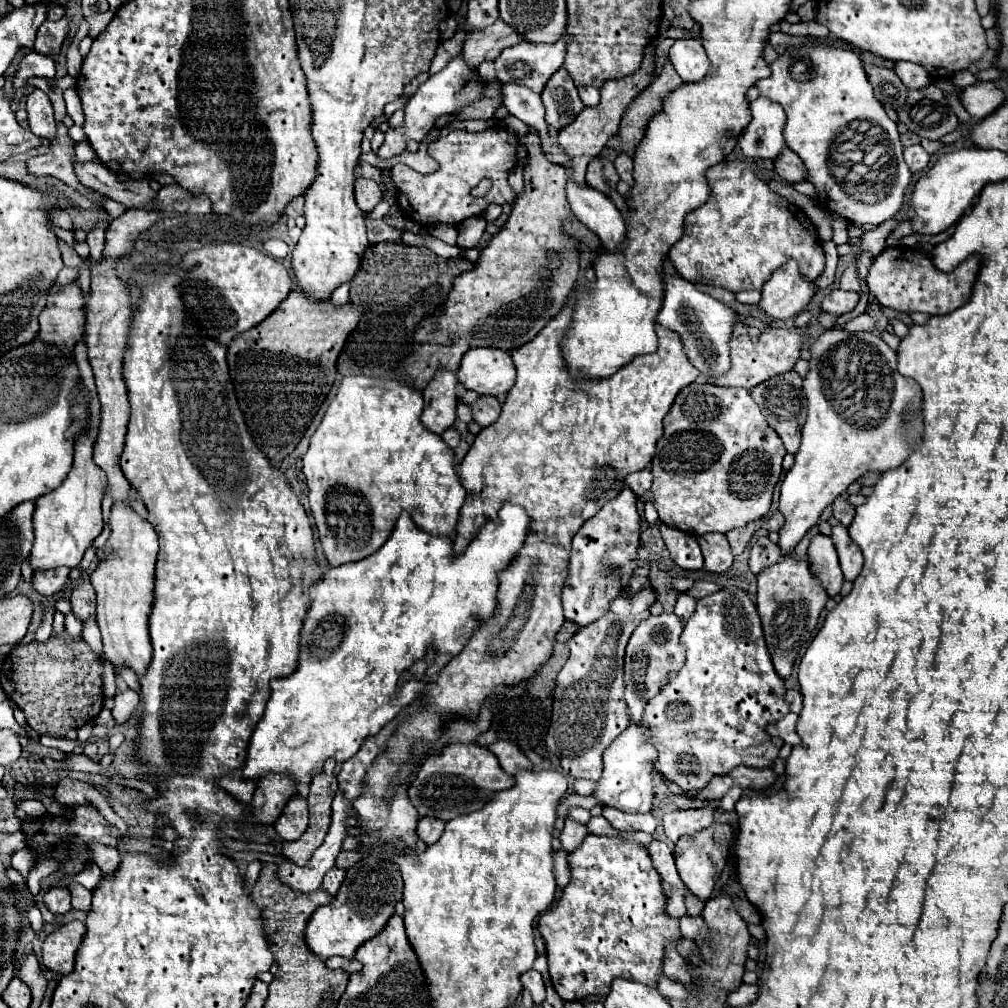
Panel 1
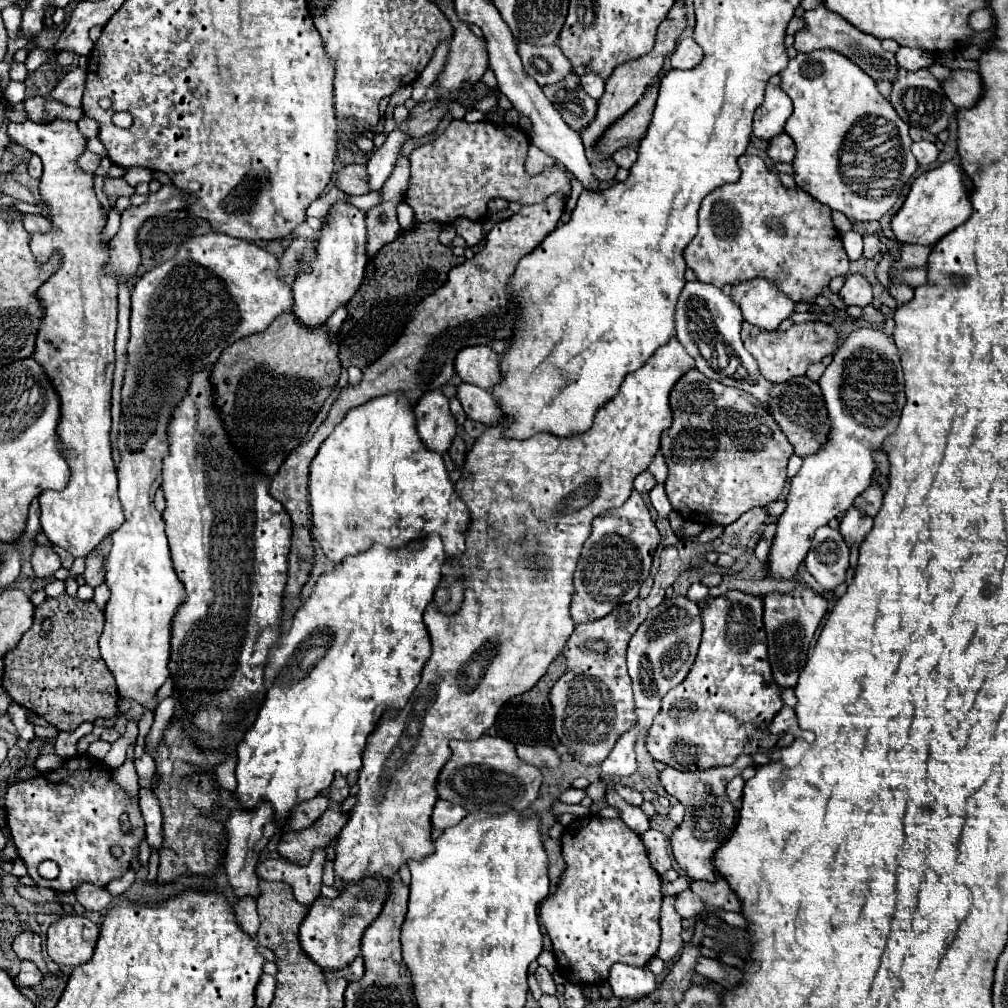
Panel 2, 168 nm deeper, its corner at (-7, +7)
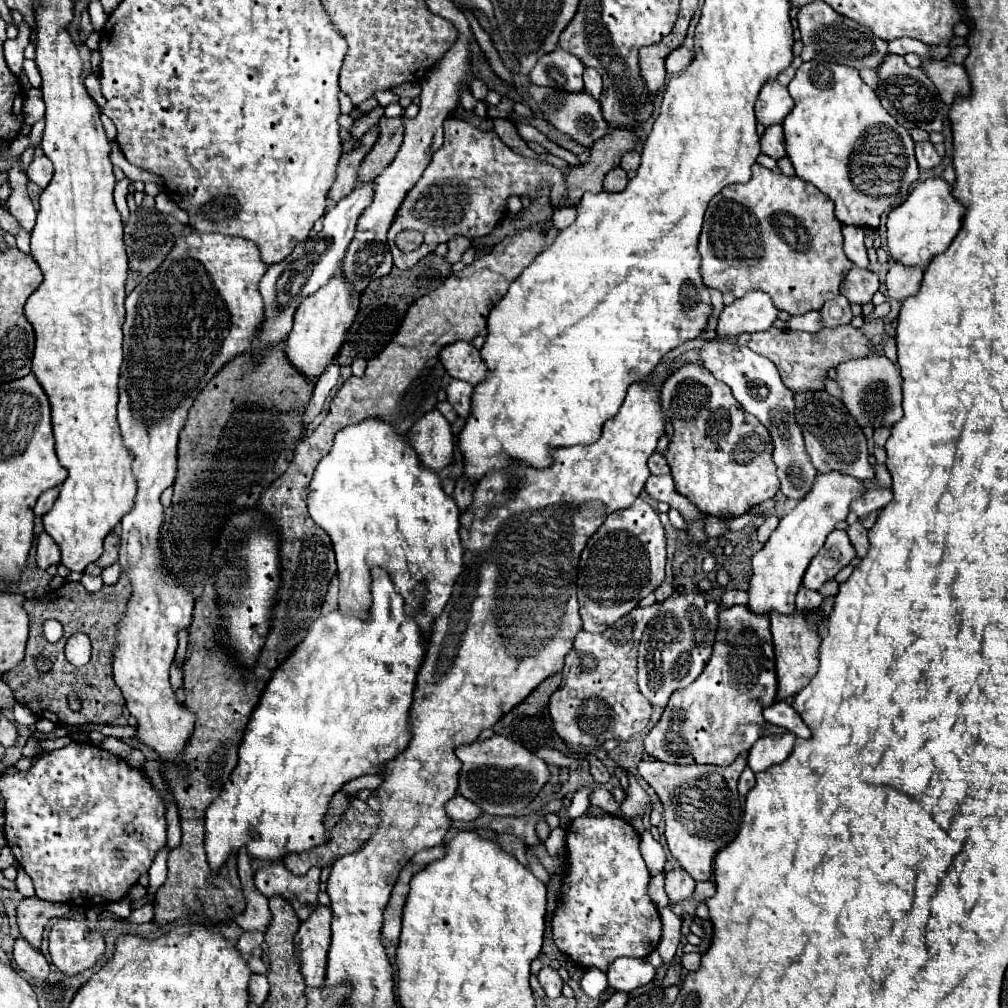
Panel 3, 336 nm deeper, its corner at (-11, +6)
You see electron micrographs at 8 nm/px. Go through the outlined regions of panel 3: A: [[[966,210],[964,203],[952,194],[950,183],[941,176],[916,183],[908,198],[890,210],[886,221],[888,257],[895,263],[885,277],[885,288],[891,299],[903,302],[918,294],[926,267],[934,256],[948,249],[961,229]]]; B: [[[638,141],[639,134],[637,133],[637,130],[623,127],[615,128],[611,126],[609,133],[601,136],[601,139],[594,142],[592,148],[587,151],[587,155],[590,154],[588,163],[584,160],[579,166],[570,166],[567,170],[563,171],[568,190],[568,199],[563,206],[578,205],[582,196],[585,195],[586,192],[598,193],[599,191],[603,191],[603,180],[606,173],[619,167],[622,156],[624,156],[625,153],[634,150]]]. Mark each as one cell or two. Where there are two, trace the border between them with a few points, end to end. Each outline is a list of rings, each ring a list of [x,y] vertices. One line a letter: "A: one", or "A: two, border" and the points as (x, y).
A: two, border (895, 262), (919, 266), (925, 269)
B: one

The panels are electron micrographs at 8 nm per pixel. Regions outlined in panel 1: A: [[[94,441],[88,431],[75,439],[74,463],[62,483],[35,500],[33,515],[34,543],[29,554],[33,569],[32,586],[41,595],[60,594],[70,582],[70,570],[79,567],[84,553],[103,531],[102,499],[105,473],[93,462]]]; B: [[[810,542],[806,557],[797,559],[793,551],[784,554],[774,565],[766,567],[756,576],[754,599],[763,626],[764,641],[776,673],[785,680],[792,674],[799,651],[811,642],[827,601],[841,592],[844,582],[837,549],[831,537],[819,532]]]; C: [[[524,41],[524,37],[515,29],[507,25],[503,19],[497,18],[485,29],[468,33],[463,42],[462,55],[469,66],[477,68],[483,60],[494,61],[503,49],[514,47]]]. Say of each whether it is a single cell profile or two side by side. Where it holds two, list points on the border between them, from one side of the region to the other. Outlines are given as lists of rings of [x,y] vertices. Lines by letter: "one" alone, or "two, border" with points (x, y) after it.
A: two, border (70, 569), (61, 565), (54, 568), (39, 569), (34, 572)
B: two, border (807, 556), (810, 568), (829, 598)
C: one

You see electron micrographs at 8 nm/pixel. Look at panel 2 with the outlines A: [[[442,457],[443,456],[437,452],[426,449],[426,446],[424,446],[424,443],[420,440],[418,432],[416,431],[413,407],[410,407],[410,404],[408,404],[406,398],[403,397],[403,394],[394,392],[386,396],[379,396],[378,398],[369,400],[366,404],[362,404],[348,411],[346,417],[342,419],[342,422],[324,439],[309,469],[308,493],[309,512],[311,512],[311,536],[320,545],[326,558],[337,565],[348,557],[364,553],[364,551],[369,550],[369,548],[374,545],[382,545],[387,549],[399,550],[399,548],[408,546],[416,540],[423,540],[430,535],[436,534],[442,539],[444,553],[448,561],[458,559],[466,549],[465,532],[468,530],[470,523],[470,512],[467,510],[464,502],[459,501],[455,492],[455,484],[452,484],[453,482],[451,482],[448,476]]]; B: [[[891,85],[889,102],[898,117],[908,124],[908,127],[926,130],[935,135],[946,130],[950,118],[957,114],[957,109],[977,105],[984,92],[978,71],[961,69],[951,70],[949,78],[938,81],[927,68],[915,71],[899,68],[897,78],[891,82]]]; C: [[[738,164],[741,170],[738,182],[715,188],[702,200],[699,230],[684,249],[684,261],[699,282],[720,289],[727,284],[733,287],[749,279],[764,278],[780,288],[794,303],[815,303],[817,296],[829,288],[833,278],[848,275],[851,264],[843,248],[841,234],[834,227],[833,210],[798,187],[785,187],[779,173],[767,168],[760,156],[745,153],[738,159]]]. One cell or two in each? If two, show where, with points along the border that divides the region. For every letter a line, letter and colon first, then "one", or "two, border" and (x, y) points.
A: one
B: two, border (941, 81), (940, 87), (957, 108)
C: one

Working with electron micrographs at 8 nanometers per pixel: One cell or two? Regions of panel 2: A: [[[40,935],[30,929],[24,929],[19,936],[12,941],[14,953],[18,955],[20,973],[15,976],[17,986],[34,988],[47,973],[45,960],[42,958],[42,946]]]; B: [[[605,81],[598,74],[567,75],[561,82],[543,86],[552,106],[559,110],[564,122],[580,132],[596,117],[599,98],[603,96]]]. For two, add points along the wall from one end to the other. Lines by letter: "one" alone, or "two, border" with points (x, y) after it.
A: two, border (20, 960), (31, 960), (44, 973)
B: two, border (580, 77), (579, 84), (581, 87), (596, 100)

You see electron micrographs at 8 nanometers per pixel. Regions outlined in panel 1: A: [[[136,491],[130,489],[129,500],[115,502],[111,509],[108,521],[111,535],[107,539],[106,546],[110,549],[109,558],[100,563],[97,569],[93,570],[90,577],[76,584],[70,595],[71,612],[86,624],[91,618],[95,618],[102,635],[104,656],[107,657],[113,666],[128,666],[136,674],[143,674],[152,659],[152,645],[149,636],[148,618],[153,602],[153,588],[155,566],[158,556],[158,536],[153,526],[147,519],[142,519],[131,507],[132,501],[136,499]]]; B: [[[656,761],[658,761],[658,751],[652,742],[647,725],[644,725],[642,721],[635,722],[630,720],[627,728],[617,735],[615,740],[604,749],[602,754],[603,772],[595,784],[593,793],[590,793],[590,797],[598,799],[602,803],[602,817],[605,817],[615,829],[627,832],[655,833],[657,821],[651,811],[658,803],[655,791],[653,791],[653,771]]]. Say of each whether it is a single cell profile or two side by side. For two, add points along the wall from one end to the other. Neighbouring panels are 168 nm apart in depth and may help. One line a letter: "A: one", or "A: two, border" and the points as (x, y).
A: two, border (89, 578), (90, 584), (94, 588), (95, 617)
B: two, border (603, 807), (610, 806), (632, 813), (650, 813)

